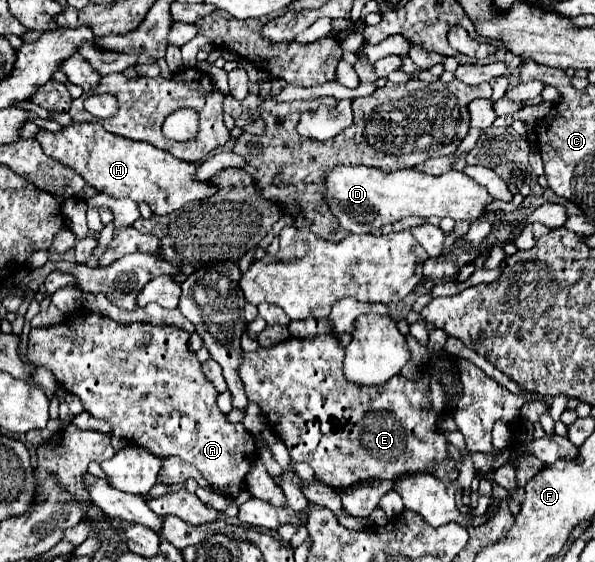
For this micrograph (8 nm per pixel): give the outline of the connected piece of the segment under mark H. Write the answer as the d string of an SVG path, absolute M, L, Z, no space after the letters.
M74 122L58 134L40 130L36 134L36 140L48 156L56 158L64 166L78 170L98 192L114 198L132 198L134 202L144 202L154 214L160 216L182 208L190 200L210 198L218 190L210 180L202 182L196 178L196 164L178 160L166 150L152 146L150 142L138 142L108 134L100 124Z

